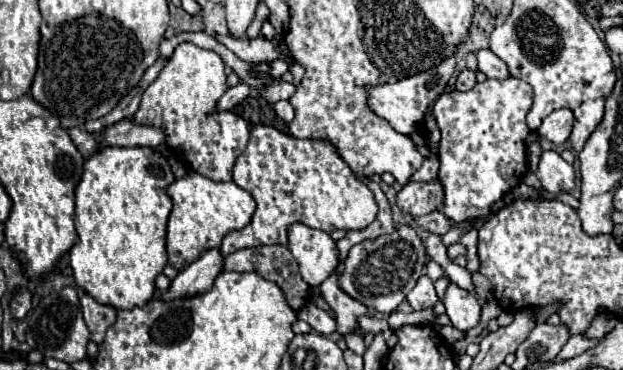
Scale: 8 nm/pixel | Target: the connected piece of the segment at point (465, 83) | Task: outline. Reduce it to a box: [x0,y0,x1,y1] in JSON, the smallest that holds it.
[456,69,476,91]

